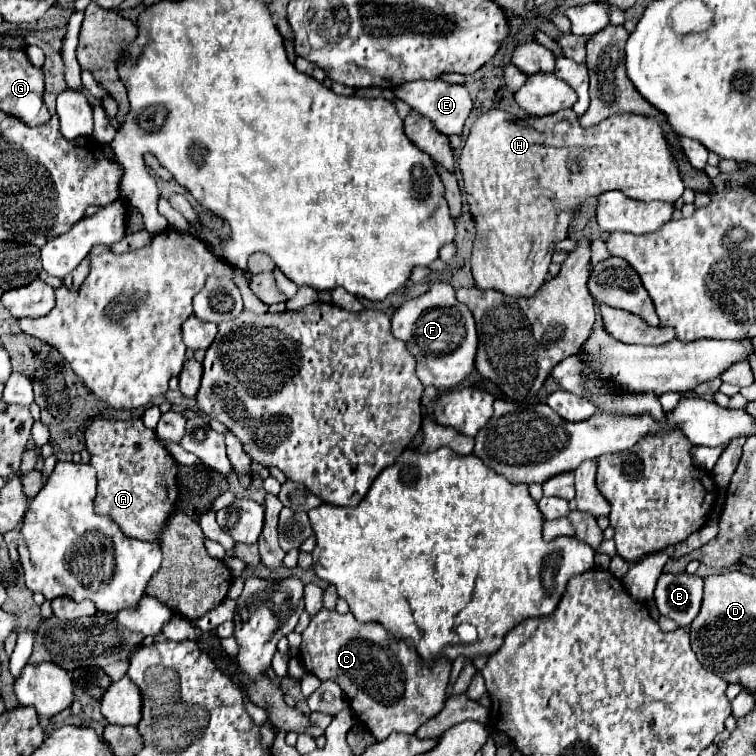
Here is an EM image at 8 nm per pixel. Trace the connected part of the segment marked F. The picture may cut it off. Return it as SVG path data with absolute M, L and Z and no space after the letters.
M434 283L424 295L404 301L392 317L392 335L406 343L418 367L416 375L424 387L452 389L468 379L474 367L478 335L470 309L456 299L456 291L448 283Z

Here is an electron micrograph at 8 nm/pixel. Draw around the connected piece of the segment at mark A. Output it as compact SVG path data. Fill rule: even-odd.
M94 419L86 425L84 439L90 453L90 465L98 473L94 511L116 521L128 537L160 543L166 517L174 513L178 503L178 465L156 439L156 433L148 429L142 419Z

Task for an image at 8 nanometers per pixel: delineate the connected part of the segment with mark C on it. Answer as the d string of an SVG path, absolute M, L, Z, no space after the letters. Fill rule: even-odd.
M328 609L310 617L310 625L302 631L300 661L320 681L332 679L342 687L358 721L368 727L376 741L394 731L412 735L426 719L440 713L452 669L450 663L438 661L430 675L430 665L418 659L410 641L396 641L378 623L358 623L352 613L340 615Z

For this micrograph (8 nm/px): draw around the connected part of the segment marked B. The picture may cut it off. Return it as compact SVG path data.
M662 573L654 591L660 615L670 617L680 627L688 627L700 611L704 581L688 573Z

